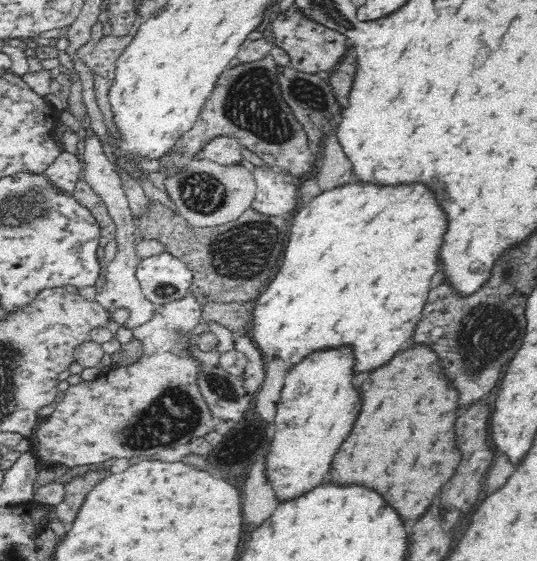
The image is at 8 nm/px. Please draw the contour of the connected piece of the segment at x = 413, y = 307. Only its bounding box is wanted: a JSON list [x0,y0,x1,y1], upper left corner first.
[247,184,444,376]

